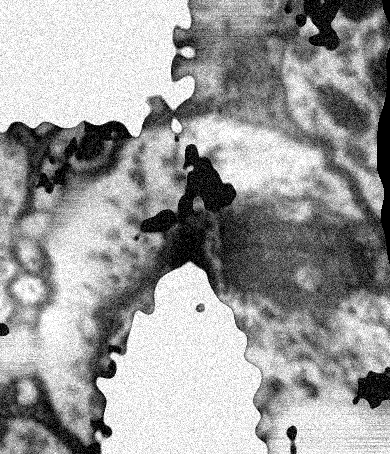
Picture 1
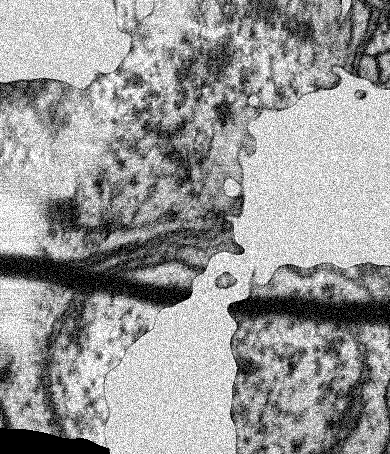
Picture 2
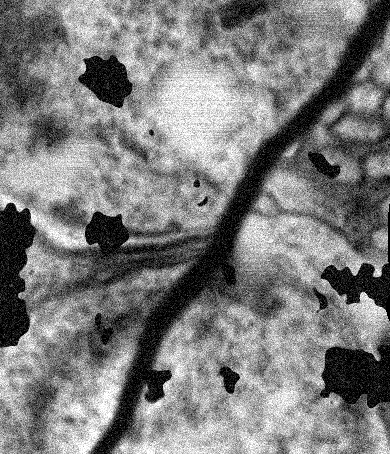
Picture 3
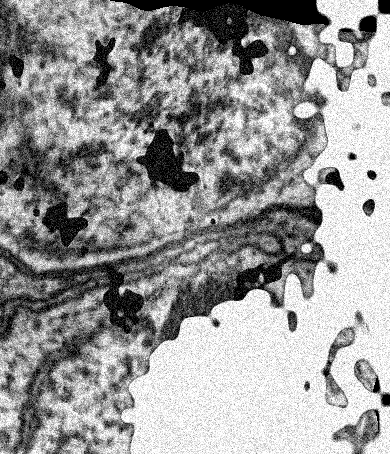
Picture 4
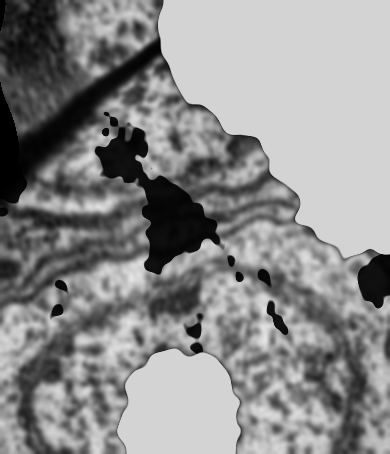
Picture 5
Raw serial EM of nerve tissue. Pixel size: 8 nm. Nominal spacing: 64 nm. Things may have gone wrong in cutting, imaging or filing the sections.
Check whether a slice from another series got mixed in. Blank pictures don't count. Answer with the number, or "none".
1

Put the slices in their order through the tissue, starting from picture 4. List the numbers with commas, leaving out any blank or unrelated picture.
4, 3, 2, 5

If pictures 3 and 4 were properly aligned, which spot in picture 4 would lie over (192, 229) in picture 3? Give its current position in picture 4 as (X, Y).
(166, 235)

